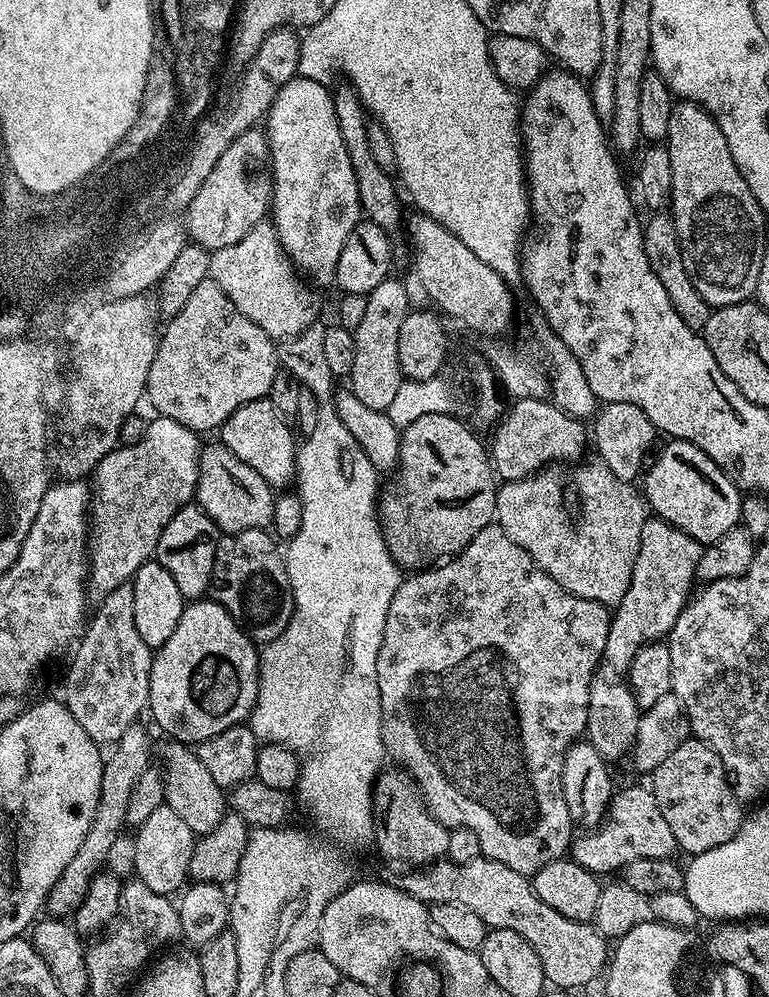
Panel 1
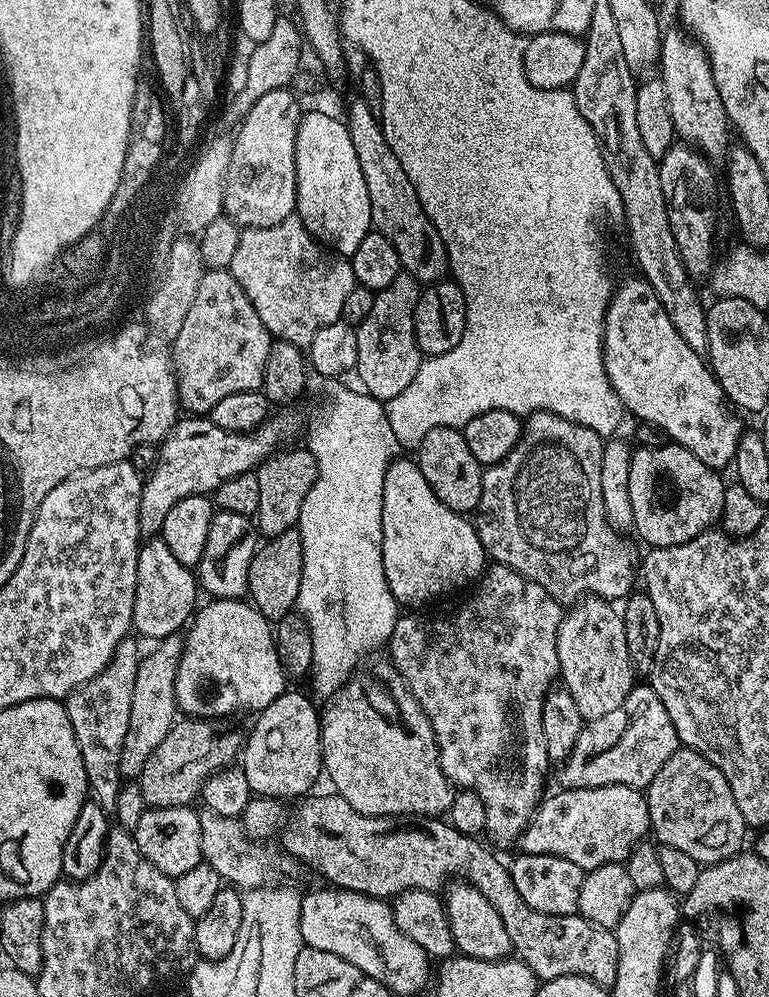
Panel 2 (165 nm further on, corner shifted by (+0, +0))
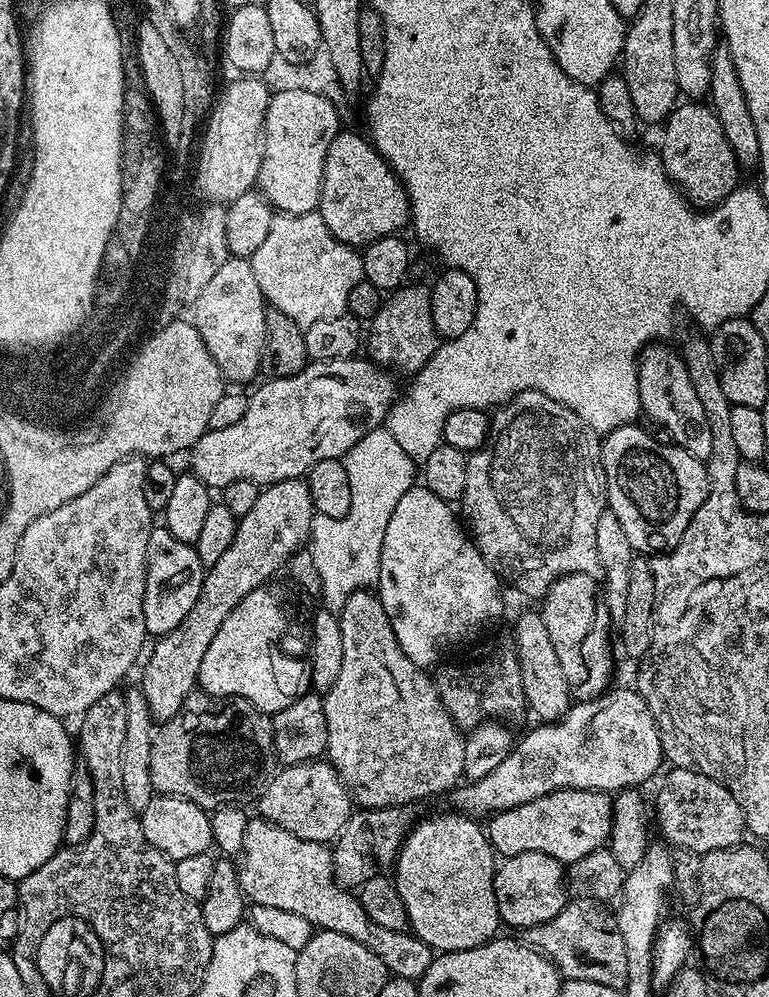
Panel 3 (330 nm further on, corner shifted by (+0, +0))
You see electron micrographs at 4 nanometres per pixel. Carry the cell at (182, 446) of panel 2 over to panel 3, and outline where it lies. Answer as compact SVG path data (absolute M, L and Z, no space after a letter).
M353 358L350 360L318 360L309 362L304 365L304 369L298 374L294 374L290 378L278 378L277 380L268 378L263 382L264 385L248 396L248 405L246 406L246 414L242 414L239 422L234 422L234 426L226 426L226 430L214 430L209 428L202 434L202 438L198 438L198 442L190 449L190 457L192 456L191 475L197 476L209 490L222 490L226 486L230 486L230 482L242 482L249 480L261 486L277 484L283 480L295 480L307 474L315 463L325 461L327 459L343 458L356 443L363 438L368 432L373 432L375 428L381 427L388 419L388 411L392 409L392 405L398 399L398 391L396 392L396 384L393 373L383 369L378 364L373 364L367 358Z

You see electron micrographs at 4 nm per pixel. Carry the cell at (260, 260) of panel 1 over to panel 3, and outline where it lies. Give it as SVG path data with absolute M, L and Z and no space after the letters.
M319 211L273 215L262 246L254 250L250 259L258 290L262 290L265 301L294 318L303 329L322 318L345 315L350 289L364 279L363 255L353 245L334 238Z

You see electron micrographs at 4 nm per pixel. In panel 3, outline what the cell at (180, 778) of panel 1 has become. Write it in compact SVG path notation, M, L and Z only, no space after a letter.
M263 818L249 819L244 851L238 860L238 875L245 897L252 904L274 906L274 910L290 910L302 914L306 922L326 932L337 932L362 942L366 950L374 950L384 960L392 976L419 981L434 959L434 949L411 931L386 930L378 926L362 910L359 895L336 883L332 873L332 854L328 844L310 842L274 826Z

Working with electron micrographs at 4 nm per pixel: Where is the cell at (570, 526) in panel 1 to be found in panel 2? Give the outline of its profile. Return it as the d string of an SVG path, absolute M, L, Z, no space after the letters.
M533 412L531 416L523 421L520 440L512 447L510 454L502 458L502 462L489 464L484 468L484 477L482 478L482 498L480 506L474 516L476 533L480 536L480 541L484 547L485 553L495 563L505 564L510 570L522 574L527 580L538 582L561 605L568 606L573 602L589 595L599 596L601 600L609 602L620 602L633 591L632 579L637 579L638 568L632 565L632 552L619 540L617 529L608 523L604 507L602 506L602 486L600 485L600 463L602 462L602 450L605 441L594 430L590 430L581 424L570 422L553 412Z

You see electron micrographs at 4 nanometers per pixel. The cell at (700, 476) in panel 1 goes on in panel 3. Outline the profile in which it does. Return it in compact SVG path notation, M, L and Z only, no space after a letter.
M627 424L607 433L600 441L600 453L608 491L606 506L618 518L626 538L630 538L633 553L659 554L678 546L686 526L690 526L690 518L694 518L698 506L702 506L708 493L708 469L705 461L694 458L675 443L662 445L656 442L652 434L644 433L636 424Z

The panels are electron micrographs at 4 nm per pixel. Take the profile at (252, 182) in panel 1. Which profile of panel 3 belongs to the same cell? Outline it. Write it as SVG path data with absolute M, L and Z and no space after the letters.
M284 88L269 95L256 188L277 213L306 214L319 209L326 150L341 130L335 106L308 88Z

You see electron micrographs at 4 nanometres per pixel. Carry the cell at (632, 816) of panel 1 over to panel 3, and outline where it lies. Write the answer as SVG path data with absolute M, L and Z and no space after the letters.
M563 788L557 792L546 794L542 798L534 798L534 802L526 802L522 806L514 806L505 812L497 812L487 821L488 840L501 857L517 856L518 854L550 854L550 858L567 866L578 862L578 858L586 858L594 850L605 847L608 835L612 832L612 801L613 797L606 792L591 792L577 788Z

